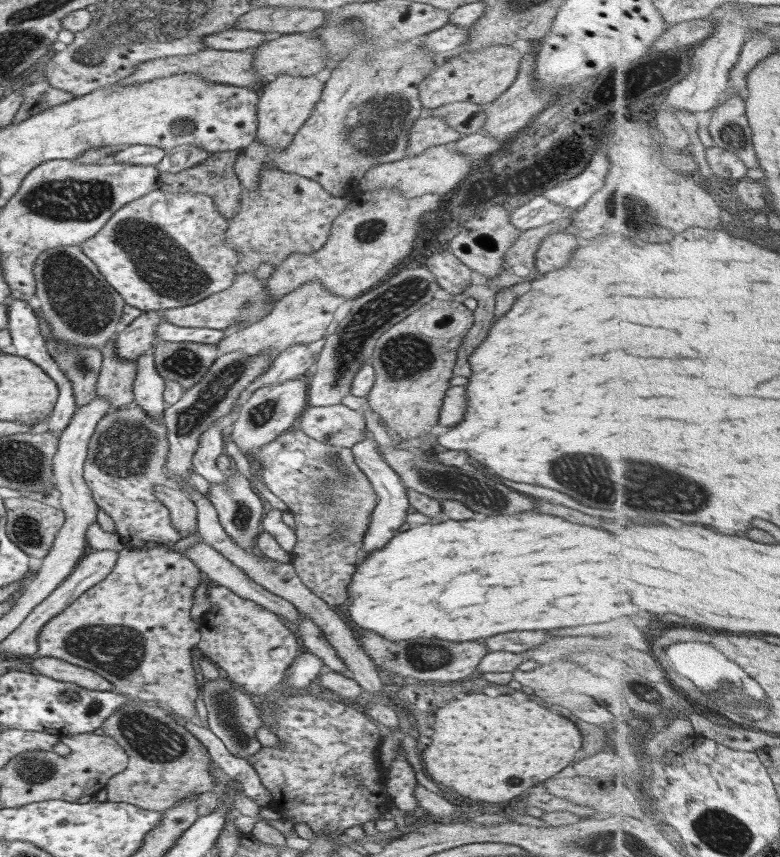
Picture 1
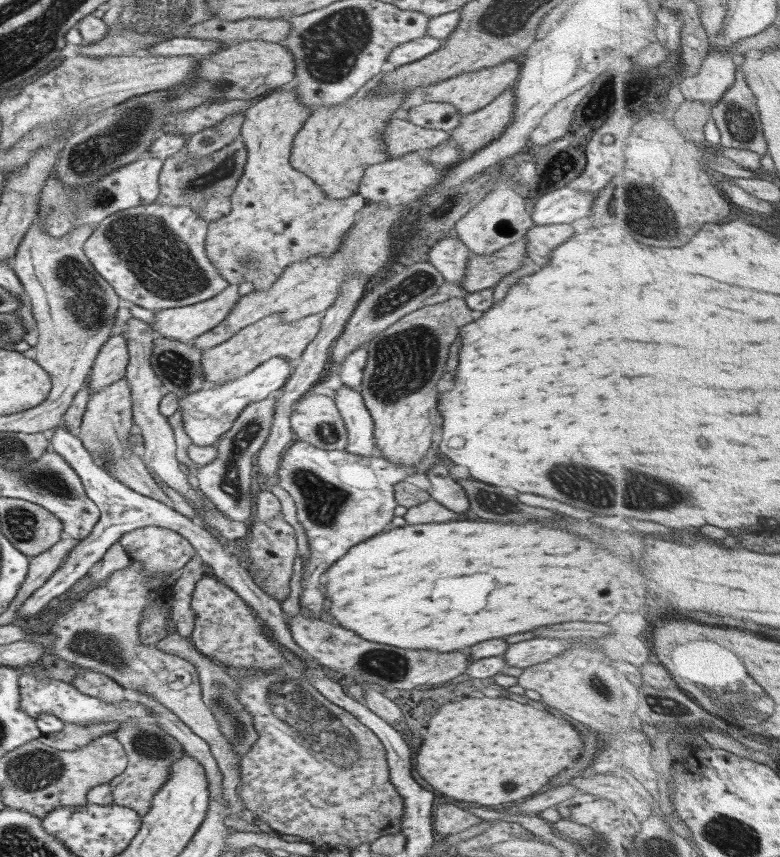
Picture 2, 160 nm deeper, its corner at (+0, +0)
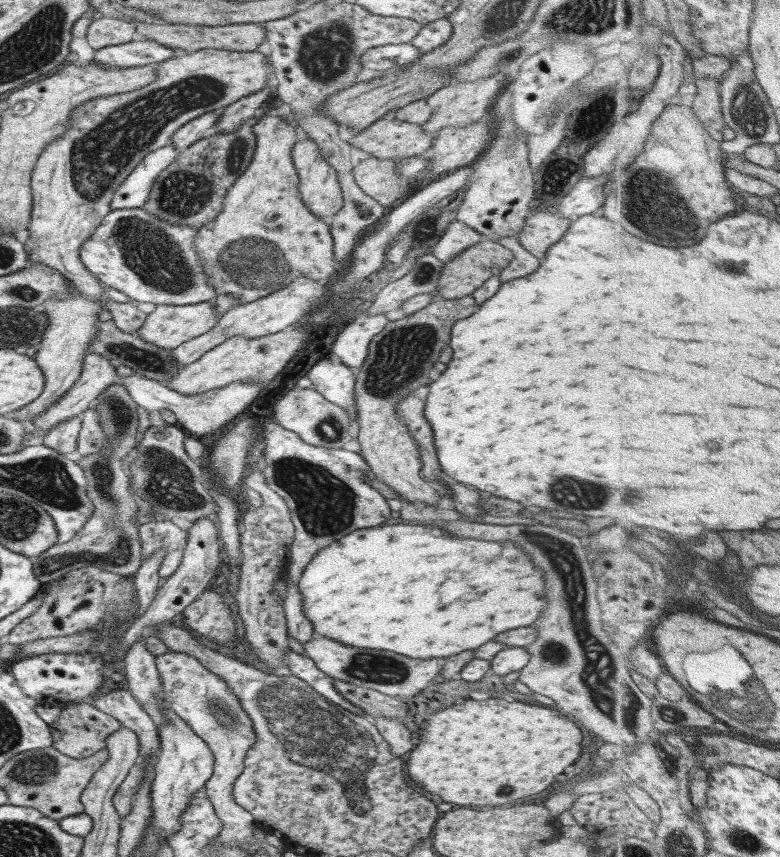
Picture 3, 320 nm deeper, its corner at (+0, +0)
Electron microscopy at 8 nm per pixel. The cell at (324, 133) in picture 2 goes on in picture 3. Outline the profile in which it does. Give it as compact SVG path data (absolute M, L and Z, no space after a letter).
M309 136L303 141L296 141L294 143L290 157L298 176L297 190L302 203L317 218L328 220L342 205L341 183L338 181L338 175L334 167L325 158L321 158L318 146Z

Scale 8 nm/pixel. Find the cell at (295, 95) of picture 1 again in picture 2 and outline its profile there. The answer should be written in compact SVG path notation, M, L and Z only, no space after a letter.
M289 84L265 94L255 104L246 108L243 115L245 119L240 127L239 138L246 146L246 161L230 194L230 211L208 223L204 248L207 259L218 268L219 275L228 284L247 281L257 291L271 287L275 279L293 262L304 261L316 255L323 259L331 257L366 202L358 194L339 200L329 198L309 177L290 165L293 137L309 114L308 108L298 102Z

